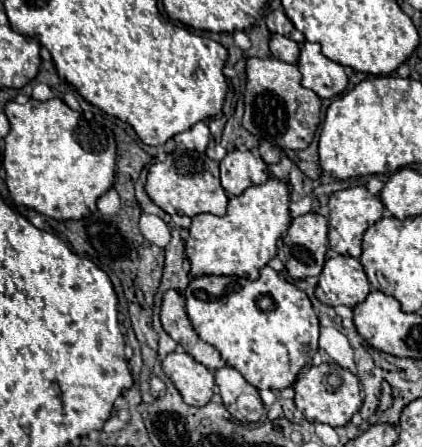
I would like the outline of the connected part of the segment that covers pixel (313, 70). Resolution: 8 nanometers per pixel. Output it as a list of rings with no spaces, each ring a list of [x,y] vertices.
[[[303,43],[297,67],[303,75],[301,85],[315,91],[321,99],[335,97],[347,87],[345,69],[339,63],[327,59],[321,53],[319,43]]]

